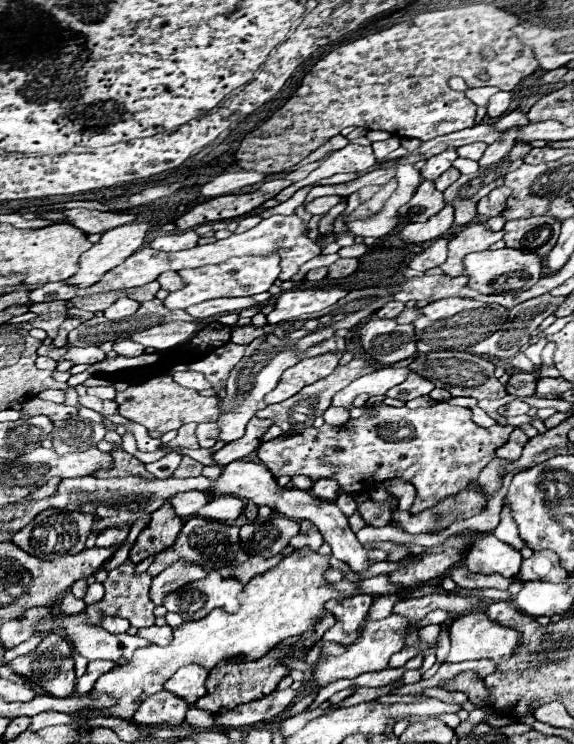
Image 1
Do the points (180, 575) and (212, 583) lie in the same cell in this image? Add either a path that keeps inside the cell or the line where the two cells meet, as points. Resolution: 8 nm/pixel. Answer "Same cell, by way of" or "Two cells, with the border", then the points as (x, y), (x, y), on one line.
Two cells, with the border (163, 605), (165, 598), (171, 592), (183, 588), (189, 582), (202, 580), (208, 573)

